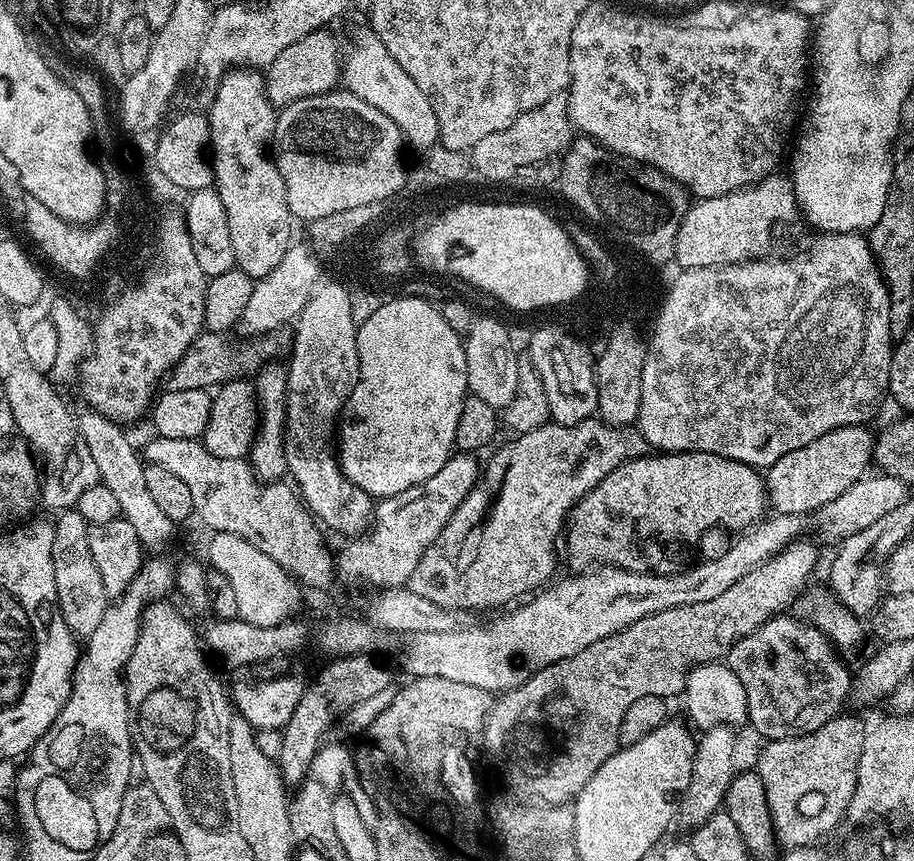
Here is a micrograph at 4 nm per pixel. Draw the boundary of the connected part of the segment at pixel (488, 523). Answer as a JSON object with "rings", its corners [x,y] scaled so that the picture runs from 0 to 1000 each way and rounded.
{"rings":[[[655,485],[638,488],[628,495],[601,490],[579,502],[570,502],[563,510],[561,516],[549,517],[535,532],[534,539],[532,534],[527,552],[514,574],[510,574],[492,606],[488,606],[484,620],[479,620],[466,643],[462,643],[445,677],[453,690],[462,690],[462,695],[470,695],[470,699],[479,699],[485,706],[504,706],[513,713],[521,713],[524,706],[550,707],[585,689],[609,668],[608,631],[612,627],[614,631],[618,621],[626,589],[665,551],[676,546],[676,541],[707,525],[705,508],[699,501],[690,496],[674,497]]]}

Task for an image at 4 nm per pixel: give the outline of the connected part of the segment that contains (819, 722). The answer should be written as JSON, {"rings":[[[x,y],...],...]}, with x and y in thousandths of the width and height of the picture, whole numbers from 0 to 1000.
{"rings":[[[854,713],[839,720],[825,736],[816,736],[803,750],[794,763],[794,770],[803,783],[807,783],[807,792],[812,792],[812,801],[816,801],[818,816],[817,840],[828,856],[841,859],[863,859],[870,855],[881,855],[893,850],[904,839],[920,830],[922,820],[934,804],[934,785],[922,771],[920,758],[883,720],[867,713]]]}

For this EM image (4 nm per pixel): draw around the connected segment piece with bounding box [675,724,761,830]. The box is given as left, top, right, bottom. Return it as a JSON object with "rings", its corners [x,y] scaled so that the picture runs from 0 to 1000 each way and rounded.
{"rings":[[[791,841],[784,846],[774,847],[765,856],[759,890],[755,899],[755,913],[751,913],[751,918],[744,923],[744,934],[740,938],[739,956],[745,957],[749,964],[768,959],[772,950],[789,942],[799,908],[803,908],[803,904],[807,904],[813,897],[826,893],[827,879],[832,877],[833,865],[822,849],[810,849],[814,848]]]}

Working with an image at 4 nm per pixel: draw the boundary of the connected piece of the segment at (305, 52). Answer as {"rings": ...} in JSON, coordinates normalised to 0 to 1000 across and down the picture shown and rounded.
{"rings":[[[351,35],[335,39],[327,49],[313,53],[304,67],[288,85],[289,103],[298,124],[305,128],[326,114],[339,114],[344,109],[364,106],[374,93],[374,51],[362,42],[362,36]]]}

